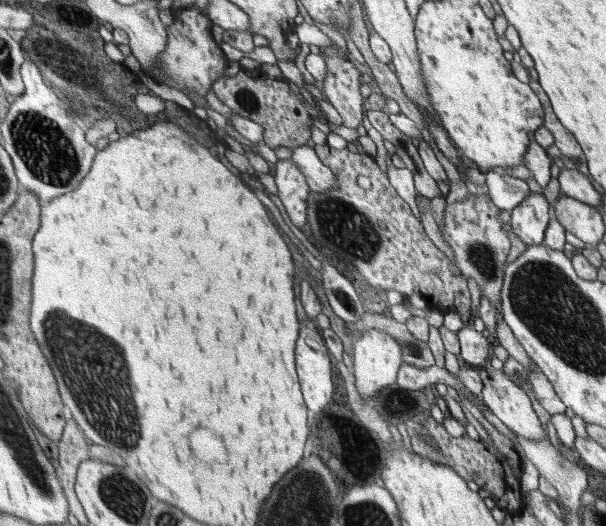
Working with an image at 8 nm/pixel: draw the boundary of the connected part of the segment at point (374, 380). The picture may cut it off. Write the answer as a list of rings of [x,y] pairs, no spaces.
[[[371,330],[355,342],[353,350],[353,376],[357,385],[357,392],[363,400],[370,400],[377,392],[387,386],[397,384],[399,369],[404,364],[403,348],[399,342],[383,330]]]

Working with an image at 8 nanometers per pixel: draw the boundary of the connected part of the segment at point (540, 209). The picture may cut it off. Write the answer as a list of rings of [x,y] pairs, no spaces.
[[[531,193],[512,210],[512,230],[528,246],[544,244],[550,225],[551,206],[544,195]]]

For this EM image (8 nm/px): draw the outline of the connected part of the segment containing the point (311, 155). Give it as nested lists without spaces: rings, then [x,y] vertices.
[[[301,144],[292,149],[289,159],[293,159],[301,171],[305,173],[311,190],[329,192],[338,186],[339,179],[318,155],[314,147]]]

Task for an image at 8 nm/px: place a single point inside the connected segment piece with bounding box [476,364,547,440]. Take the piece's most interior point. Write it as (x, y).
(505, 399)

